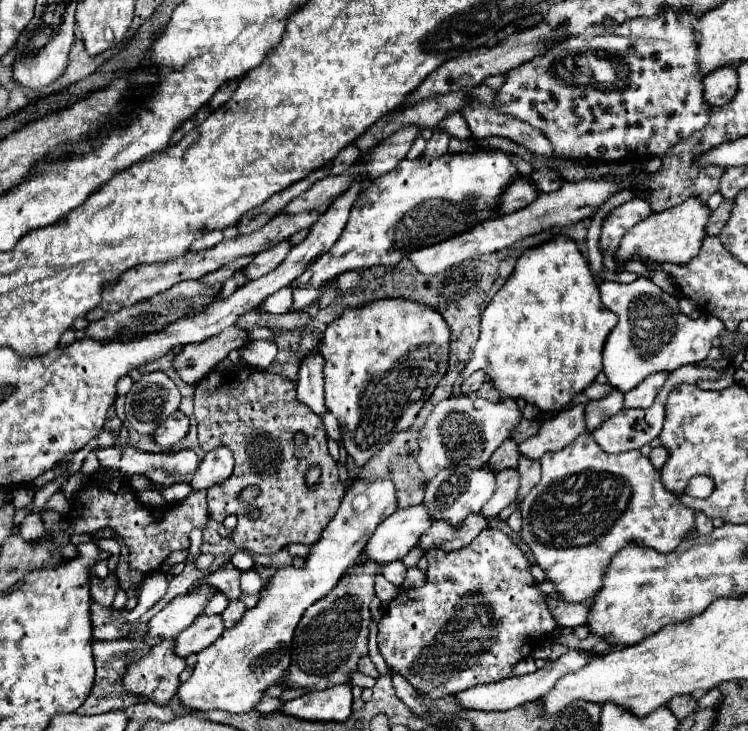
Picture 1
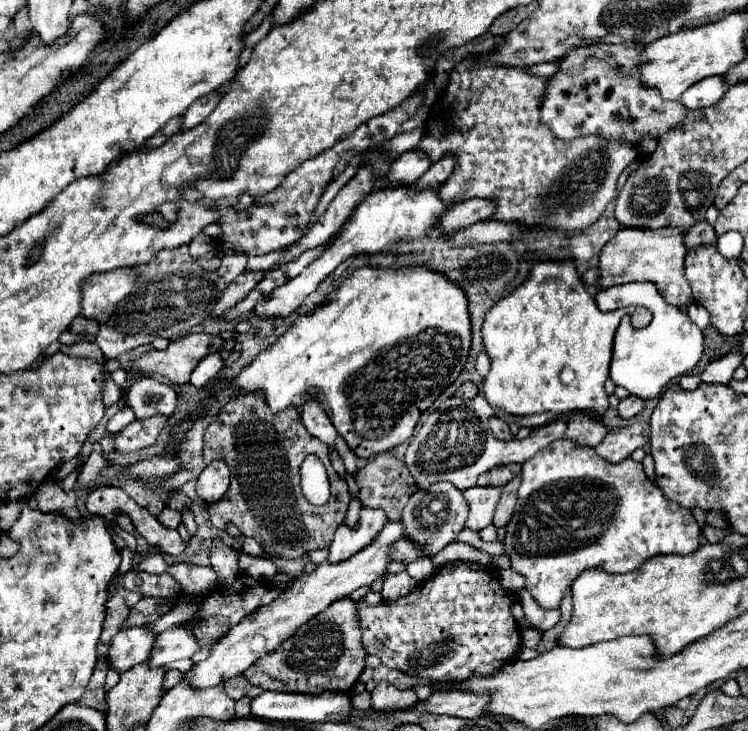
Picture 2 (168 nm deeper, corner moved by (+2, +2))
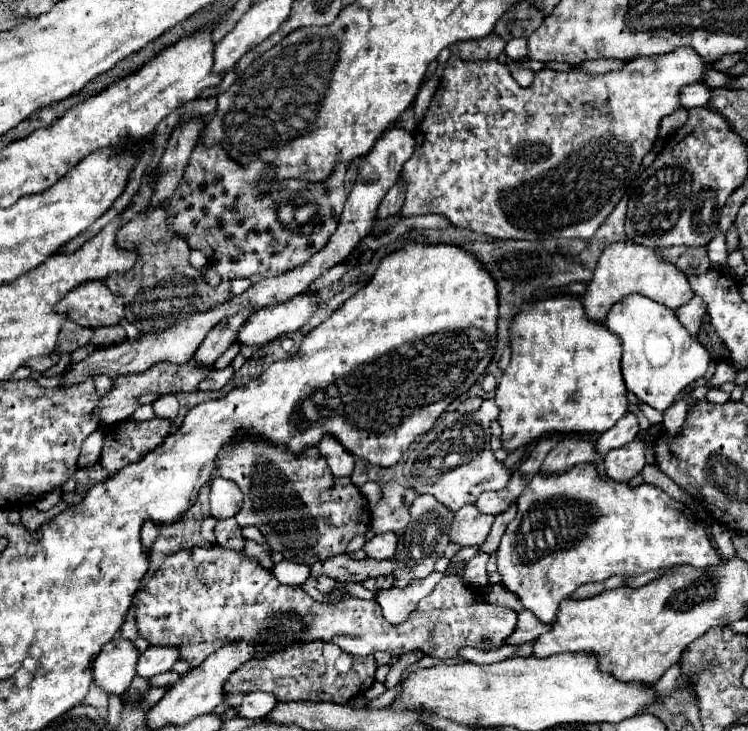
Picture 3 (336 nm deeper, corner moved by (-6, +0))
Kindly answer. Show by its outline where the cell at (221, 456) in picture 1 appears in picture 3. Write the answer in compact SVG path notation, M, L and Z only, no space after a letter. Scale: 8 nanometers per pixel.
M214 478L210 484L210 506L216 520L226 520L238 514L242 506L240 488L224 478Z

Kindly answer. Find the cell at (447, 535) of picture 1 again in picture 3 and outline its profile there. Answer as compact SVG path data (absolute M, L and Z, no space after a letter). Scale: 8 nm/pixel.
M346 554L336 556L336 558L328 558L324 562L314 562L310 566L310 574L312 578L320 578L320 576L330 576L336 582L364 582L370 576L386 576L394 570L396 566L396 558L392 558L390 562L378 562L378 560L354 560Z

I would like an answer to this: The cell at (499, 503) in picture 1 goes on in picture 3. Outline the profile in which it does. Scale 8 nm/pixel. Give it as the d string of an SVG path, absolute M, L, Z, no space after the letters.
M474 504L460 508L450 526L450 542L458 546L480 546L494 522L494 516L480 514Z

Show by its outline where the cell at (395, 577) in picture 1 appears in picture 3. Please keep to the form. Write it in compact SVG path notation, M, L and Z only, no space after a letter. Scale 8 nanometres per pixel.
M434 572L432 576L424 578L424 580L418 580L418 582L412 582L410 586L406 586L404 590L396 590L396 588L390 588L386 592L378 592L376 596L376 602L382 606L382 614L388 622L392 624L400 624L408 618L408 614L412 614L412 610L416 610L418 602L428 596L434 586L444 578L444 574L438 574Z

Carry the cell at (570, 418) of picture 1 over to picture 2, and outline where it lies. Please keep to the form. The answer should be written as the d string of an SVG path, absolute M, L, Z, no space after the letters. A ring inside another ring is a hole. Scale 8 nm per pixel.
M452 396L452 398L446 398L436 410L428 412L424 424L420 424L420 428L416 430L404 456L404 462L420 490L426 490L428 486L432 486L432 482L438 482L438 480L448 480L462 490L472 488L476 486L476 478L482 472L510 462L524 464L550 442L564 438L566 424L568 424L564 418L558 418L554 422L548 422L532 430L524 440L504 442L504 440L498 440L488 428L488 414L492 412L494 410L482 396L476 396L470 400ZM464 442L468 442L468 450Z

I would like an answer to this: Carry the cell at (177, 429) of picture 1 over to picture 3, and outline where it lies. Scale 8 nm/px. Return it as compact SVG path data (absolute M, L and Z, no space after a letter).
M162 418L146 422L126 420L106 428L100 464L108 470L108 474L120 472L124 466L142 460L148 452L158 448L170 434L170 428L172 422Z

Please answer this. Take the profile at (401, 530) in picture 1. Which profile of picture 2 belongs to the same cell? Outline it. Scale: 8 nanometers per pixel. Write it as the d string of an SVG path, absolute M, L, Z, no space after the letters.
M388 520L384 524L384 528L380 530L380 534L376 536L376 540L372 540L372 544L368 544L368 548L362 548L360 552L356 552L356 556L352 556L344 562L336 562L336 564L322 562L320 566L316 566L316 570L312 574L302 574L300 578L294 580L292 588L286 590L284 594L280 594L272 604L258 608L256 612L248 614L240 624L230 628L228 636L224 636L222 640L218 640L214 644L210 658L194 664L188 672L184 672L182 678L188 680L190 684L194 684L196 688L210 688L210 686L216 686L216 684L232 678L232 676L242 674L260 656L272 652L286 638L290 638L292 632L300 624L308 622L310 618L314 618L316 614L326 610L334 600L348 596L350 592L354 592L356 588L360 588L364 584L372 584L376 578L382 578L388 564L392 562L390 548L402 536L404 536L404 522Z

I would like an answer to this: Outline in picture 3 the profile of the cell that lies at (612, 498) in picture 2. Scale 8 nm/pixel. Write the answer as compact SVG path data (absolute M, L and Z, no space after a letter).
M580 464L556 476L536 474L516 500L516 506L518 514L508 524L496 550L496 566L502 578L502 588L518 596L522 606L540 622L552 622L560 600L570 598L572 592L586 582L604 582L614 574L636 578L650 570L680 564L688 564L698 570L720 564L720 556L710 544L704 522L698 520L686 504L670 498L664 490L646 482L630 488L628 484L614 482L610 478L602 480L592 464Z

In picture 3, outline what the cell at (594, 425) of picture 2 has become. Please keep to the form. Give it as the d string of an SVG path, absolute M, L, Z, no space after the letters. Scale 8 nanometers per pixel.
M568 436L548 454L548 458L540 466L540 472L542 474L562 474L562 472L568 472L574 464L596 462L596 460L598 456L594 450L594 442L584 440L580 436Z

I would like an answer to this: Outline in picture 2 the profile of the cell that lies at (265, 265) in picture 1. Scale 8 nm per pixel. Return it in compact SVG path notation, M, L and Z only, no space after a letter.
M244 270L244 272L222 292L222 296L218 298L218 302L216 302L214 310L212 310L212 318L220 316L220 314L226 312L228 308L232 308L238 300L242 300L244 296L248 296L248 292L264 278L264 274L266 274L264 270L254 270L254 272Z

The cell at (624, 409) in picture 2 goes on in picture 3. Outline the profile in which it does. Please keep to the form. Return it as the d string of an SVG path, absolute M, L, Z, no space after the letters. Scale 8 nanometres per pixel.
M628 412L624 418L620 418L620 422L616 422L616 426L612 426L608 432L600 434L600 438L596 440L596 452L604 460L608 450L630 444L636 438L636 434L638 434L638 420L632 412Z

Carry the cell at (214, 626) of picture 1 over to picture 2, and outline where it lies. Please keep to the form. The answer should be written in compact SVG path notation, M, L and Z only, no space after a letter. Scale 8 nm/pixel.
M180 624L158 636L152 656L150 656L150 664L154 668L166 666L166 664L182 660L182 658L192 658L194 652L198 652L198 650L200 650L200 646L196 646L194 632L188 626Z

